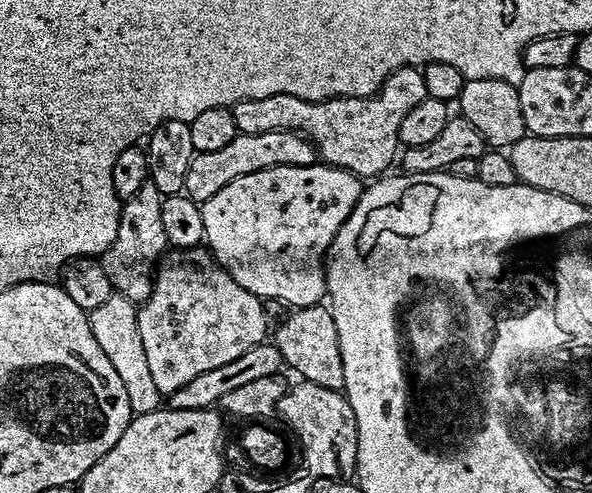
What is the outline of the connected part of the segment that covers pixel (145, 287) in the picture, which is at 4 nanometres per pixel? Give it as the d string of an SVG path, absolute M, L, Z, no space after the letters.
M147 181L140 185L139 191L132 193L132 197L125 199L120 221L116 225L116 241L112 241L112 245L100 259L115 292L135 305L145 303L152 293L156 268L163 262L168 251L164 221L160 217L163 198L160 189Z

